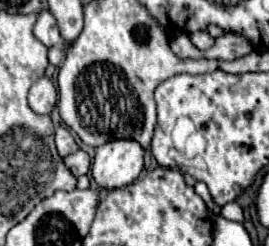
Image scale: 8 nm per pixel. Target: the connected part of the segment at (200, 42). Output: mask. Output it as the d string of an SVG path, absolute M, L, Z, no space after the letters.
M202 30L190 34L190 40L192 40L192 44L194 44L198 50L208 50L208 48L214 44L214 38L212 38L208 32L202 32Z

